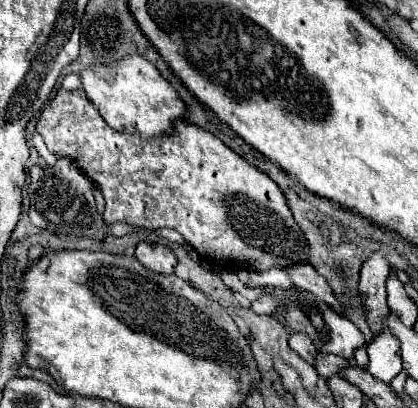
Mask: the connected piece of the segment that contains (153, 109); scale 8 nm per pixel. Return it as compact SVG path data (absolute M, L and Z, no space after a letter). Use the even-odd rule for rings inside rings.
M125 56L111 66L89 66L79 76L83 92L99 110L103 120L115 130L153 138L169 132L173 120L181 120L185 114L185 104L177 92L161 78L159 70L141 56Z

